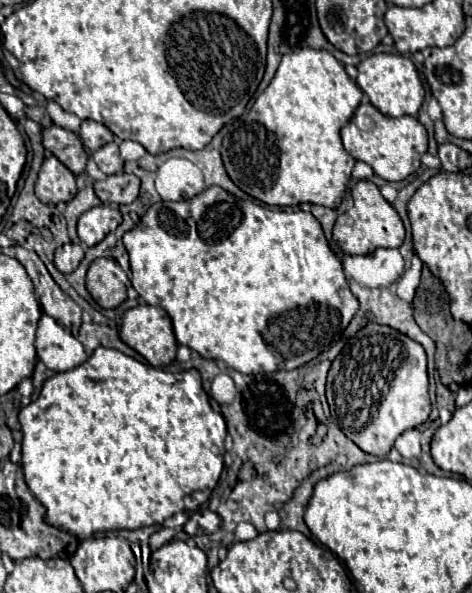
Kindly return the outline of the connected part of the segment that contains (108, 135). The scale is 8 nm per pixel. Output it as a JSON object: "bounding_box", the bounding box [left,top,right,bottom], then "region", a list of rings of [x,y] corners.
{"bounding_box":[80,121,114,153],"region":[[[82,121],[82,127],[80,127],[80,141],[82,145],[94,153],[96,149],[104,147],[106,143],[114,141],[114,135],[108,127],[104,127],[102,123],[96,123],[96,121]]]}

